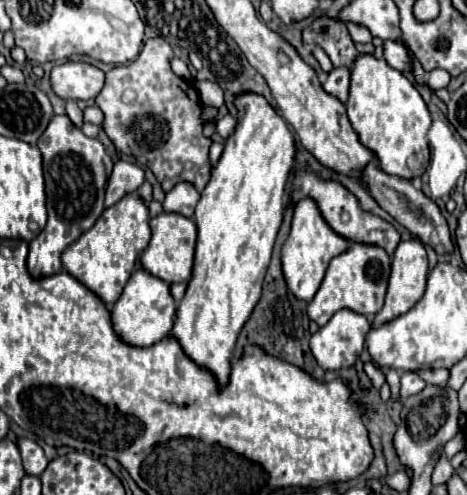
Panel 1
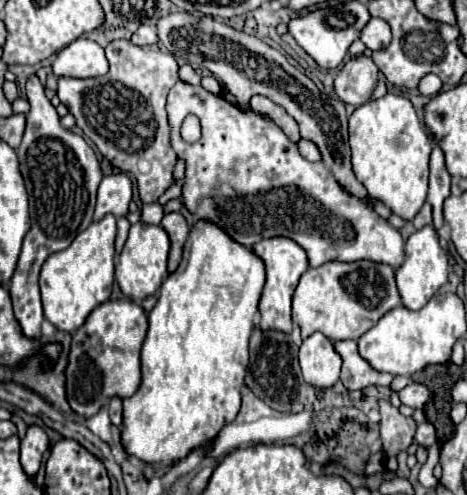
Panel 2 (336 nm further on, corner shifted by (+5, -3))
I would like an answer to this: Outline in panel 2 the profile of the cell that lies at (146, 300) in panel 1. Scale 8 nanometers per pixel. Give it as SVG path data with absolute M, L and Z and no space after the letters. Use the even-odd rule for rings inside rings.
M130 300L100 304L72 334L66 376L66 400L78 418L92 418L114 396L128 398L140 386L140 348L148 330L144 310Z

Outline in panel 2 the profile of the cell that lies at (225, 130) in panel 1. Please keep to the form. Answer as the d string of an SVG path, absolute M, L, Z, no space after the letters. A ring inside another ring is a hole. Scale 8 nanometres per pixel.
M159 203L143 204L141 206L141 220L146 224L159 225L163 216L163 206Z

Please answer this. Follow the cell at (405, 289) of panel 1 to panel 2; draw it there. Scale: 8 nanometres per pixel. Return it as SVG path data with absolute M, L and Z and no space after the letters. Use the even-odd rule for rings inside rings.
M424 226L406 240L406 260L396 270L396 284L402 296L402 304L410 310L420 310L448 280L448 258L438 244L438 236L432 226Z

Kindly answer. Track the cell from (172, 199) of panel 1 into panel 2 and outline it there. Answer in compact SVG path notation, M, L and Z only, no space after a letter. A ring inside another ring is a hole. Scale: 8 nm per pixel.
M172 212L168 216L162 218L162 224L160 224L166 234L170 236L170 256L168 256L168 274L176 272L180 260L182 260L182 250L184 250L184 242L188 238L188 226L186 226L186 220L182 214L178 212Z

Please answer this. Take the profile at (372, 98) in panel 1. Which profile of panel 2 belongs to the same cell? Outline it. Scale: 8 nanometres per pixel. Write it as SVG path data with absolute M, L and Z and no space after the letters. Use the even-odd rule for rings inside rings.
M386 94L378 100L370 100L362 106L358 106L350 116L350 150L352 150L352 170L358 178L358 182L366 188L368 196L374 200L380 200L386 208L390 208L394 214L410 222L422 204L426 202L428 194L428 156L432 152L432 142L416 116L416 110L412 102L398 94Z

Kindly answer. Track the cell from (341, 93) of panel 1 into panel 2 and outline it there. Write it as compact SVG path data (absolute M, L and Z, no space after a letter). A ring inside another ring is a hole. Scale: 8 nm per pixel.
M356 56L350 58L336 76L334 90L344 104L360 106L370 100L376 84L378 84L378 66L372 62L372 58Z

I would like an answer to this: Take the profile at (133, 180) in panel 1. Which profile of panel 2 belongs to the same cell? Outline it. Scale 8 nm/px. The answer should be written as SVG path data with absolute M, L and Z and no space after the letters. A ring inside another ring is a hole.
M126 174L104 176L98 188L94 222L102 220L106 214L112 214L116 218L126 216L130 200L132 200L132 180Z

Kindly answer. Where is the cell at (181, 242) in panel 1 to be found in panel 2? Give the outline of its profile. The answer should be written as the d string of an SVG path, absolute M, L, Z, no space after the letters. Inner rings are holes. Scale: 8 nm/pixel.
M136 222L130 228L124 250L116 262L116 282L128 300L142 302L146 296L156 294L162 280L168 276L168 272L166 272L168 252L170 252L170 238L166 236L166 230L162 226Z

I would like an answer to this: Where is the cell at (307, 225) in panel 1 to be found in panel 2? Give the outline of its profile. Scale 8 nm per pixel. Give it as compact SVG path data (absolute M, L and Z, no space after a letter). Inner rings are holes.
M274 238L274 240L260 240L258 244L252 246L252 252L264 262L266 266L266 284L264 292L260 298L260 314L262 314L262 326L260 330L276 330L290 334L292 332L292 316L290 316L290 306L292 306L292 292L298 284L298 276L306 272L306 252L298 248L292 240L286 238Z

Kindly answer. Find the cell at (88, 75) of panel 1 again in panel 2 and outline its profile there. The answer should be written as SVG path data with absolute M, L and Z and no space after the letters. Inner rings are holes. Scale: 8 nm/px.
M78 38L58 52L56 60L52 62L52 70L56 76L94 78L108 72L108 60L98 42Z

